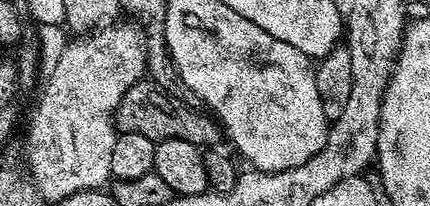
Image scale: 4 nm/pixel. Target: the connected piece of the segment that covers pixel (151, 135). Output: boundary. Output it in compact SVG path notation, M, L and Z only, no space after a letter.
M152 80L140 81L134 87L130 87L130 91L122 95L122 103L118 103L114 114L117 130L120 133L146 135L146 139L154 142L186 139L186 143L194 143L201 147L219 146L222 129L216 117L209 115L203 108L195 109L194 106L187 105L176 97L178 96L175 92L168 92Z

